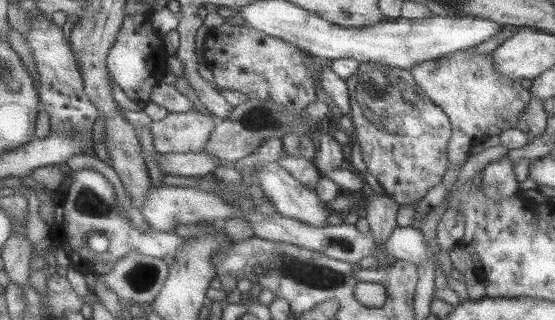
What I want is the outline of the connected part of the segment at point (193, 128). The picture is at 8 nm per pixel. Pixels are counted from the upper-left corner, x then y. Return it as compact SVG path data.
M169 113L165 119L152 123L156 150L166 154L202 152L219 123L212 113Z

